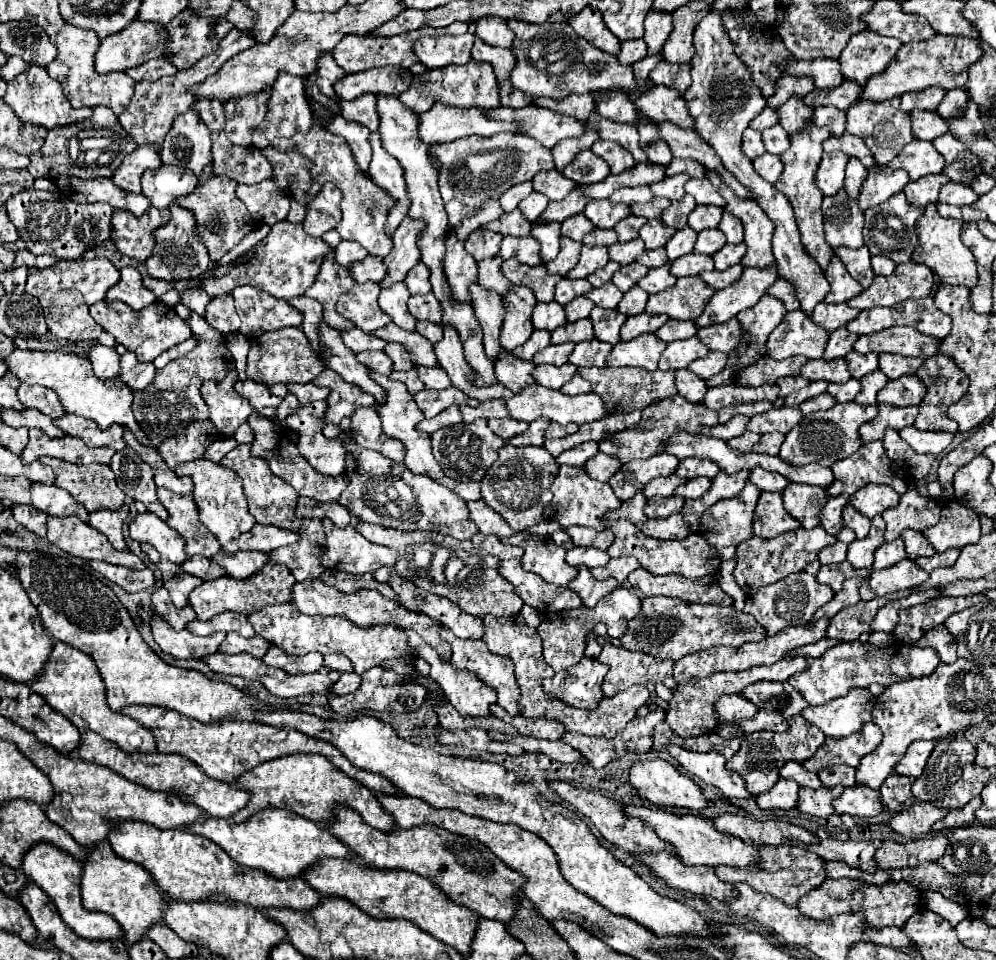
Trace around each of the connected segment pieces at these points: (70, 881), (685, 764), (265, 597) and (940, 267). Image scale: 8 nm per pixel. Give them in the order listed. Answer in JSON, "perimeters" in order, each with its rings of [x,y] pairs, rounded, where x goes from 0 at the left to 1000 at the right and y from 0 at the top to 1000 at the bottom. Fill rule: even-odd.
{"perimeters":[[[[39,878],[35,882],[31,882],[31,886],[25,891],[23,895],[23,909],[33,916],[55,941],[61,957],[79,974],[85,978],[95,978],[101,980],[107,976],[123,976],[123,968],[121,964],[107,951],[99,951],[99,949],[87,949],[81,941],[81,897],[77,897],[75,893],[63,889],[61,884],[57,884],[55,880],[49,878]]],[[[670,776],[670,782],[692,807],[698,807],[708,816],[718,818],[720,822],[726,824],[728,830],[740,830],[740,832],[754,830],[746,818],[744,807],[728,801],[728,789],[724,784],[718,782],[698,784],[682,776]]],[[[268,586],[256,601],[248,601],[244,605],[232,603],[232,601],[220,601],[214,605],[204,605],[200,611],[196,611],[190,620],[190,630],[196,634],[200,647],[210,647],[212,643],[224,639],[224,636],[238,636],[244,641],[252,641],[268,630],[280,630],[292,626],[292,611],[296,607],[296,601],[286,589],[272,589]]],[[[937,211],[931,214],[929,224],[923,226],[923,230],[921,230],[923,253],[919,257],[917,272],[927,274],[933,280],[937,280],[945,289],[945,295],[949,295],[949,297],[969,297],[969,299],[977,301],[979,293],[983,293],[983,286],[979,280],[977,264],[965,253],[965,239],[967,239],[965,230],[947,228],[947,226],[943,226]]]]}

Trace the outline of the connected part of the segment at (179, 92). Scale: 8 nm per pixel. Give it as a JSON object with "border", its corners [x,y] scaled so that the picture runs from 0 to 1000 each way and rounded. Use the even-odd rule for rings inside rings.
{"border":[[[232,30],[232,34],[228,34],[228,39],[224,39],[224,43],[220,45],[220,51],[216,55],[212,55],[212,59],[204,59],[202,64],[192,68],[192,72],[180,74],[172,80],[162,80],[160,84],[140,84],[136,89],[132,109],[128,109],[126,118],[119,122],[119,128],[134,143],[134,147],[138,151],[156,149],[162,155],[164,143],[170,139],[176,122],[180,118],[186,118],[188,114],[192,114],[192,107],[196,105],[196,101],[190,99],[190,91],[206,84],[206,80],[210,80],[210,78],[216,78],[230,59],[248,53],[248,49],[252,49],[252,47],[256,47],[256,39],[252,39],[252,34],[240,34],[240,30]]]}

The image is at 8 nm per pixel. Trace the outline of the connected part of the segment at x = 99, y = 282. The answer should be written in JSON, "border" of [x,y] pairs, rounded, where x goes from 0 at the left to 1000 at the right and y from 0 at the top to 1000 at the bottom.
{"border":[[[107,268],[79,270],[79,272],[57,272],[45,280],[29,280],[27,289],[27,305],[35,307],[43,322],[49,345],[59,353],[81,355],[81,353],[97,353],[103,345],[89,328],[89,320],[101,311],[105,311],[109,299],[119,293],[119,280]]]}

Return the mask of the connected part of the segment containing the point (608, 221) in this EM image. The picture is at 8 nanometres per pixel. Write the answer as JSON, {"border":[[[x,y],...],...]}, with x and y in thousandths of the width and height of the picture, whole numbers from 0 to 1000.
{"border":[[[603,207],[603,209],[591,209],[587,216],[587,226],[593,228],[593,232],[601,239],[615,239],[623,228],[628,228],[630,224],[634,224],[634,218],[630,214],[621,214],[621,211],[613,211],[611,207]]]}

